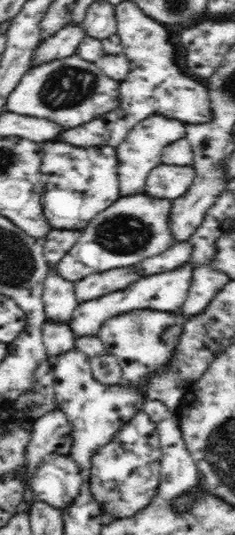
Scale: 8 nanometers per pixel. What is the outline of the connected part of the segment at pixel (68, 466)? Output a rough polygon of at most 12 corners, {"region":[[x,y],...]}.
{"region":[[49,454],[29,484],[34,501],[64,510],[82,474],[71,456]]}

